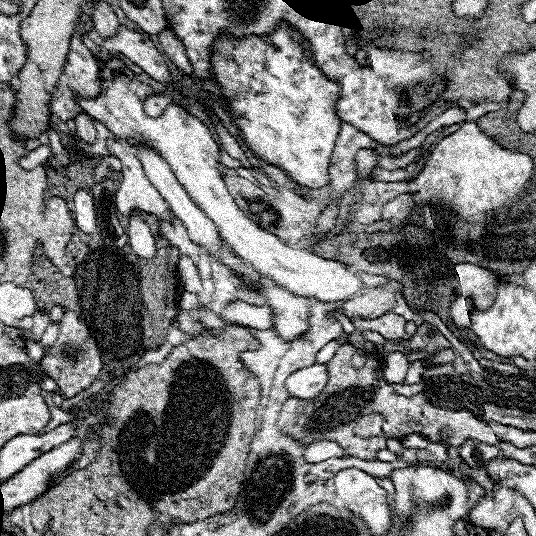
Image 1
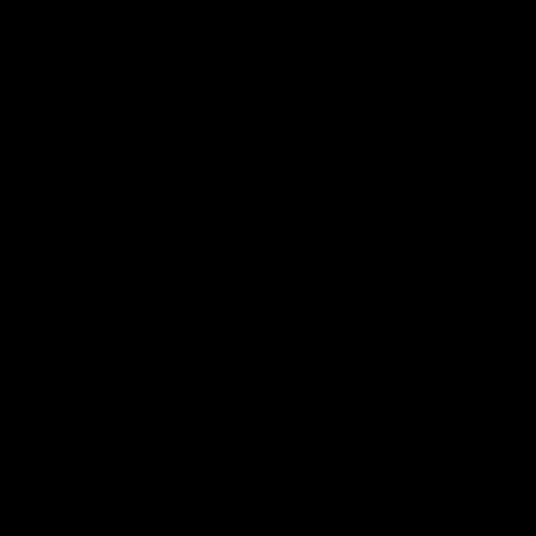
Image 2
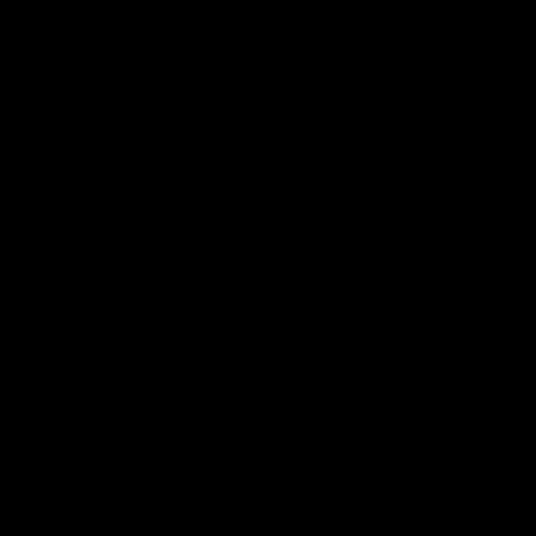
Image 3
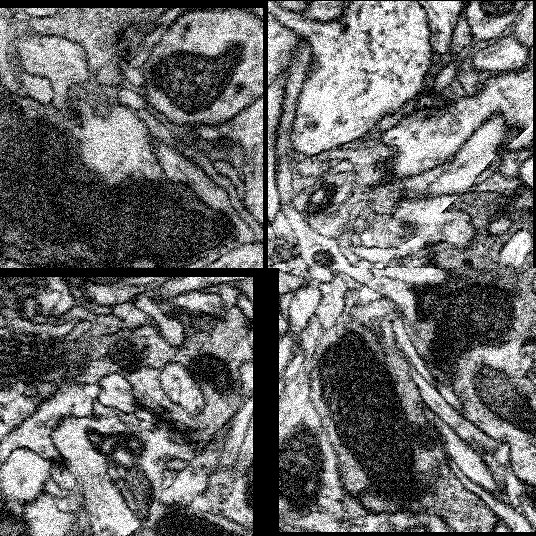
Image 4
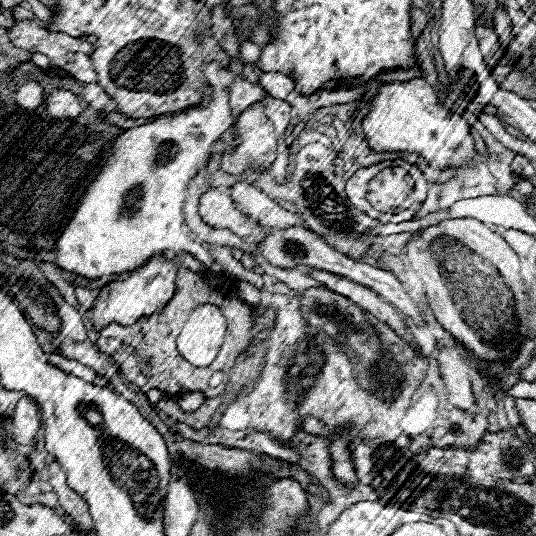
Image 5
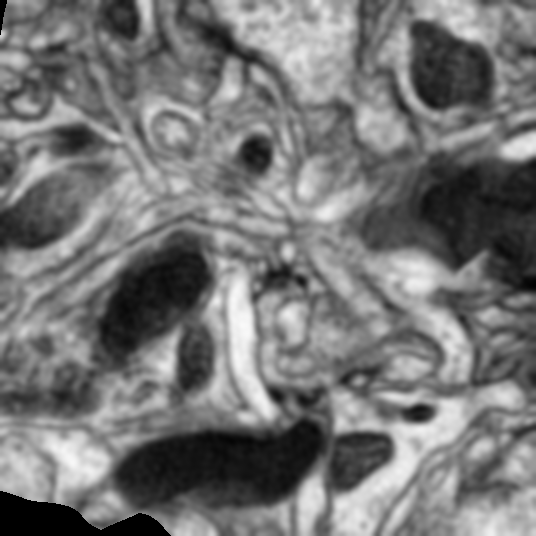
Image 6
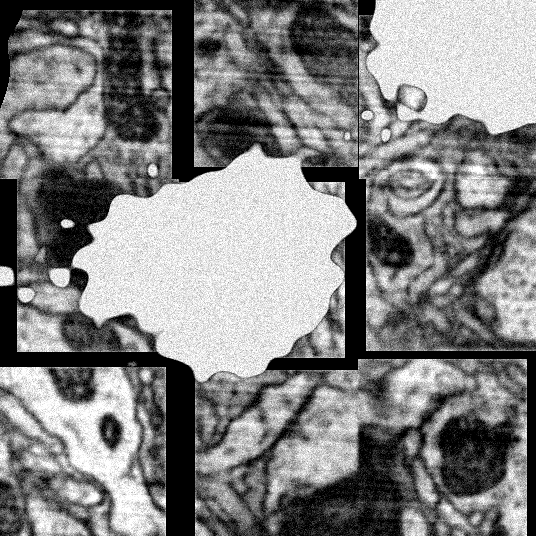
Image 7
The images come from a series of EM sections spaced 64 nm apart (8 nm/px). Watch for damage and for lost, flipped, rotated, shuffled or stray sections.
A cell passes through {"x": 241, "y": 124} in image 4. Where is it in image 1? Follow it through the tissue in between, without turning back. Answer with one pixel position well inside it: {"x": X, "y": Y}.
{"x": 366, "y": 160}

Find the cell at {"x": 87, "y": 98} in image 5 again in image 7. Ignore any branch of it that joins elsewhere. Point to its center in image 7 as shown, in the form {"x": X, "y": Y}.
{"x": 429, "y": 497}

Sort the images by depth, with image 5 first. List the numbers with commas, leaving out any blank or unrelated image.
5, 7, 6, 4, 1

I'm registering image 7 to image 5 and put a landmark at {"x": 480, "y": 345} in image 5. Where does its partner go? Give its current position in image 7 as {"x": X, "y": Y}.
{"x": 293, "y": 50}

